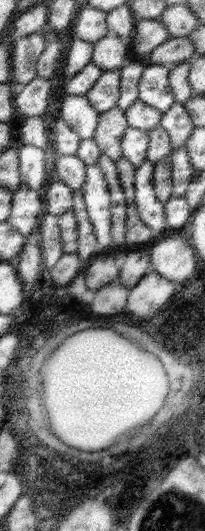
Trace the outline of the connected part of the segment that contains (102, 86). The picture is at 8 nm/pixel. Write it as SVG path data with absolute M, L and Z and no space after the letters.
M126 56L119 70L105 71L86 93L89 103L101 114L116 107L120 96L120 72L125 65L133 60L132 56Z

